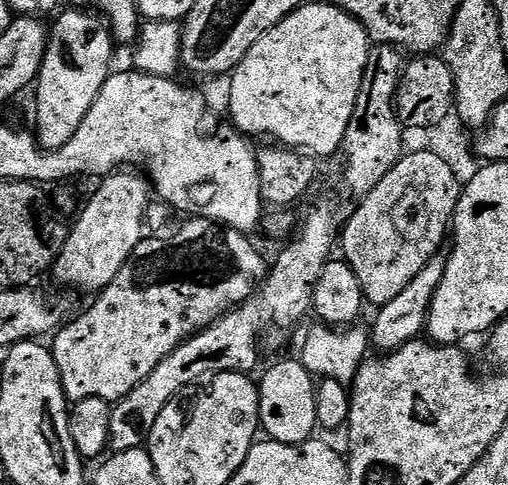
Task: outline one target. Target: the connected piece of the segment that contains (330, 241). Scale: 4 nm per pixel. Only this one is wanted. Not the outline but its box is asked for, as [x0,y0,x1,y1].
[109,198,352,452]

